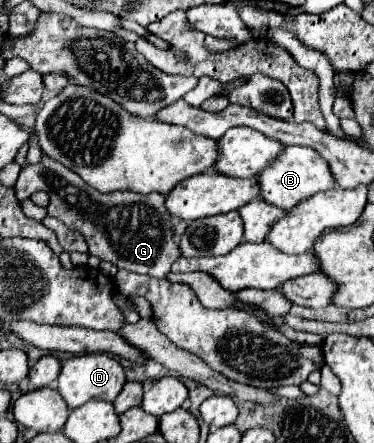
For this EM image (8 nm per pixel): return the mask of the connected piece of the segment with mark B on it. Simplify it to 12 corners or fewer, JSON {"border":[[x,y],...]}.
{"border":[[286,146],[258,176],[262,198],[286,210],[336,186],[314,148]]}

